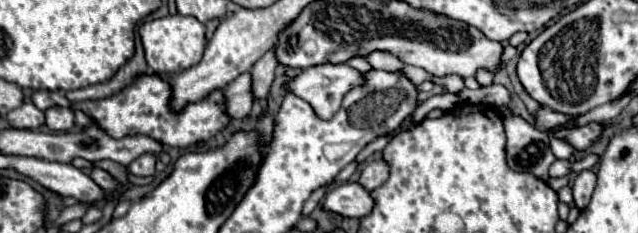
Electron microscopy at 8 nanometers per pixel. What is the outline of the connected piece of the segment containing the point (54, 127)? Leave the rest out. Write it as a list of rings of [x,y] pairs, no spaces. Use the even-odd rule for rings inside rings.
[[[51,107],[45,111],[45,117],[47,117],[47,127],[51,131],[71,131],[75,125],[75,115],[71,109]]]

